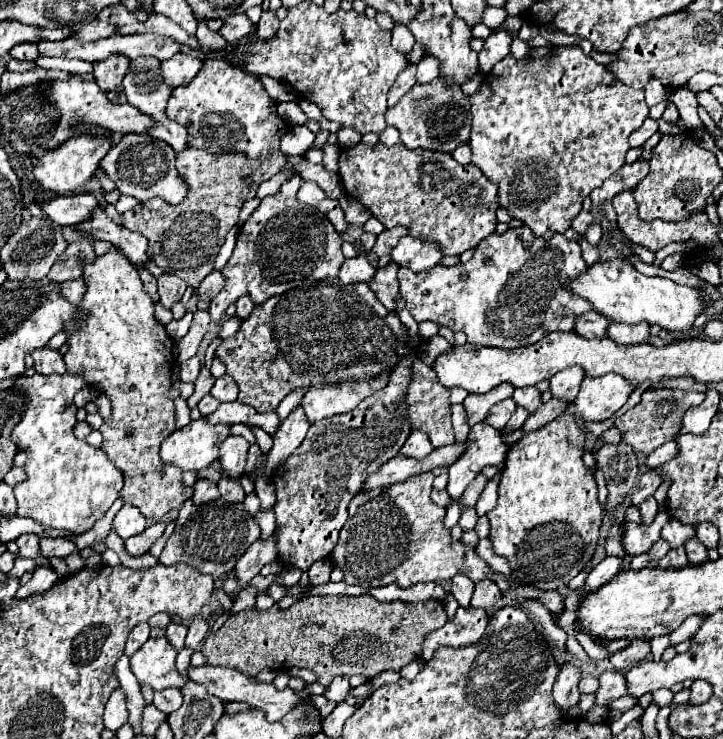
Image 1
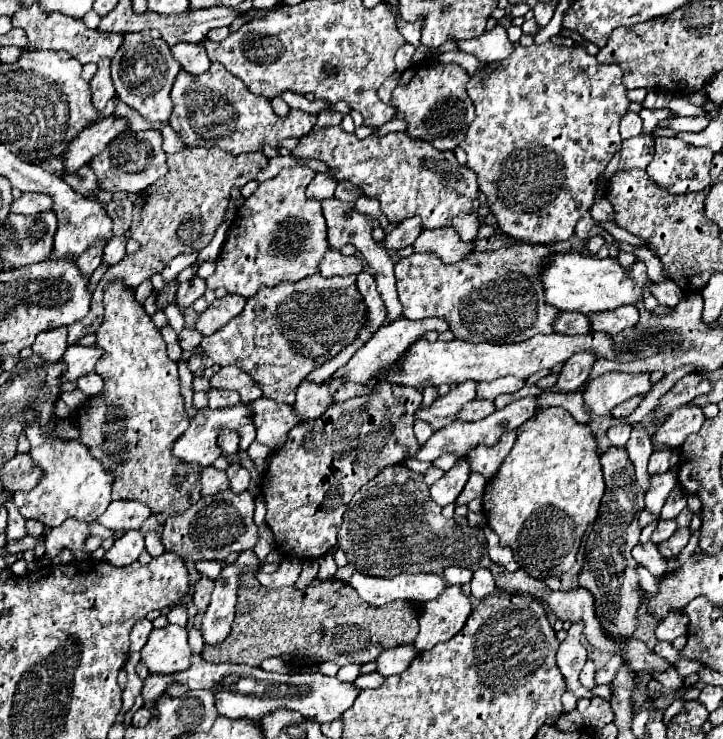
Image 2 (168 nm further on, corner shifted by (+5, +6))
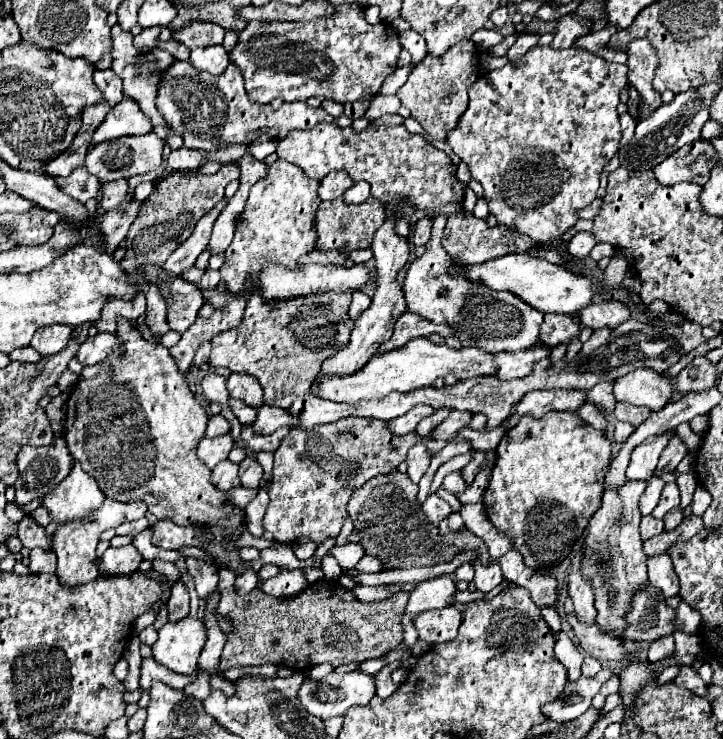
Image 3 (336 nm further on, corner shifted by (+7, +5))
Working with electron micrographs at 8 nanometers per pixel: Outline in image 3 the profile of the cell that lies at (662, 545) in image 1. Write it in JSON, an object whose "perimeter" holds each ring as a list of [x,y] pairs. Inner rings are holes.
{"perimeter":[[[674,508],[664,516],[664,526],[666,526],[666,530],[674,530],[682,520],[684,520],[682,508]]]}

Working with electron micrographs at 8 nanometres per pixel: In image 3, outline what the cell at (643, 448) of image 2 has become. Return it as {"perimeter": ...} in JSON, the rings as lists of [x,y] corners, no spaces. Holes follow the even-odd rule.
{"perimeter":[[[618,402],[616,408],[614,408],[614,416],[616,416],[618,420],[626,420],[626,422],[630,422],[630,424],[634,424],[634,426],[640,426],[640,424],[650,416],[650,414],[644,412],[642,408],[632,406],[632,404]]]}

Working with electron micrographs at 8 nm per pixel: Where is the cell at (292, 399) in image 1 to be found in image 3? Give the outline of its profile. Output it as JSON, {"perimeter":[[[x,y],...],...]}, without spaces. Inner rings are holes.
{"perimeter":[[[354,292],[352,294],[352,304],[350,304],[350,318],[358,320],[360,314],[370,306],[370,296],[366,292]]]}

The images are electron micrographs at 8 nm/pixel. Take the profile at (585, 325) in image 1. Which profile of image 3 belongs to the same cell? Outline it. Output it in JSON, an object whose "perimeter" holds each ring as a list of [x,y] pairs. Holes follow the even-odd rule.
{"perimeter":[[[544,314],[544,322],[540,328],[538,342],[546,344],[548,348],[554,348],[562,342],[570,342],[576,334],[580,334],[580,324],[574,316],[566,314]]]}

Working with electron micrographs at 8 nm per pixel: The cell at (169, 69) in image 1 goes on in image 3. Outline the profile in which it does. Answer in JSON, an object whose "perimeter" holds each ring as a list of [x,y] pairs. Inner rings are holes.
{"perimeter":[[[208,46],[208,48],[192,48],[190,62],[198,70],[208,70],[210,74],[222,74],[230,64],[230,56],[224,46]]]}

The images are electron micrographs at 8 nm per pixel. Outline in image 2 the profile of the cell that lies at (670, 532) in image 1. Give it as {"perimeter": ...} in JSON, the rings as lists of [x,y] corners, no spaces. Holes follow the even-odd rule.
{"perimeter":[[[676,487],[674,493],[672,493],[672,497],[664,503],[660,517],[662,517],[664,521],[668,521],[668,519],[676,519],[684,507],[686,507],[686,495],[684,495],[682,487]]]}

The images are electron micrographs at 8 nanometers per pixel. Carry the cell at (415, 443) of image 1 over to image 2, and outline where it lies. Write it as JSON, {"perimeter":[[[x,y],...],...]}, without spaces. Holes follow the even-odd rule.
{"perimeter":[[[416,421],[416,425],[414,425],[414,433],[416,433],[418,443],[424,445],[424,443],[430,439],[430,435],[434,433],[434,429],[432,429],[430,423],[426,423],[426,421]]]}

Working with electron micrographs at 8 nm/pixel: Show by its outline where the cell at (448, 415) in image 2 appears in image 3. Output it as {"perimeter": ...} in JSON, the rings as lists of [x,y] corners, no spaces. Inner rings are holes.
{"perimeter":[[[418,404],[416,408],[408,410],[406,414],[394,418],[394,420],[388,420],[388,430],[396,436],[404,436],[408,432],[414,432],[416,430],[416,424],[424,418],[424,416],[430,416],[432,414],[432,408],[424,406],[424,404]]]}

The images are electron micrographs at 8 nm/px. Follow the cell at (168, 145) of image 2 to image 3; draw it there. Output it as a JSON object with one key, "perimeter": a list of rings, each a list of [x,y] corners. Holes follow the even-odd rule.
{"perimeter":[[[110,68],[108,70],[98,70],[94,74],[94,82],[104,92],[104,98],[110,106],[114,106],[116,102],[122,100],[122,80]]]}

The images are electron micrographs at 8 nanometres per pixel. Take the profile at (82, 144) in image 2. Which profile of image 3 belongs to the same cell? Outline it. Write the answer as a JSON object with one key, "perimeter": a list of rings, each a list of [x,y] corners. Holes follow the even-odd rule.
{"perimeter":[[[124,96],[106,116],[106,120],[92,136],[92,144],[100,144],[104,140],[116,140],[120,136],[144,136],[152,132],[150,118],[140,110],[140,106]]]}

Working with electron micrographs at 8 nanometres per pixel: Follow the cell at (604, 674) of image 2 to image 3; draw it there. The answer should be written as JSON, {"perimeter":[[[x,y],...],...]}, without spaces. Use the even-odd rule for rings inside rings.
{"perimeter":[[[602,668],[594,678],[584,678],[580,676],[576,682],[566,682],[562,694],[544,704],[542,714],[554,722],[568,722],[574,720],[576,716],[584,714],[586,708],[590,706],[592,698],[598,694],[600,686],[604,684],[604,680],[608,680],[612,676],[612,672],[608,668]]]}

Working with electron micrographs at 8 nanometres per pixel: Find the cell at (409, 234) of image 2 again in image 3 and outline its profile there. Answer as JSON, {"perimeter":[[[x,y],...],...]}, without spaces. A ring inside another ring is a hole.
{"perimeter":[[[426,216],[426,218],[420,218],[414,226],[414,232],[412,232],[412,244],[414,246],[420,246],[420,244],[426,244],[428,238],[430,238],[430,232],[432,232],[432,220]]]}

